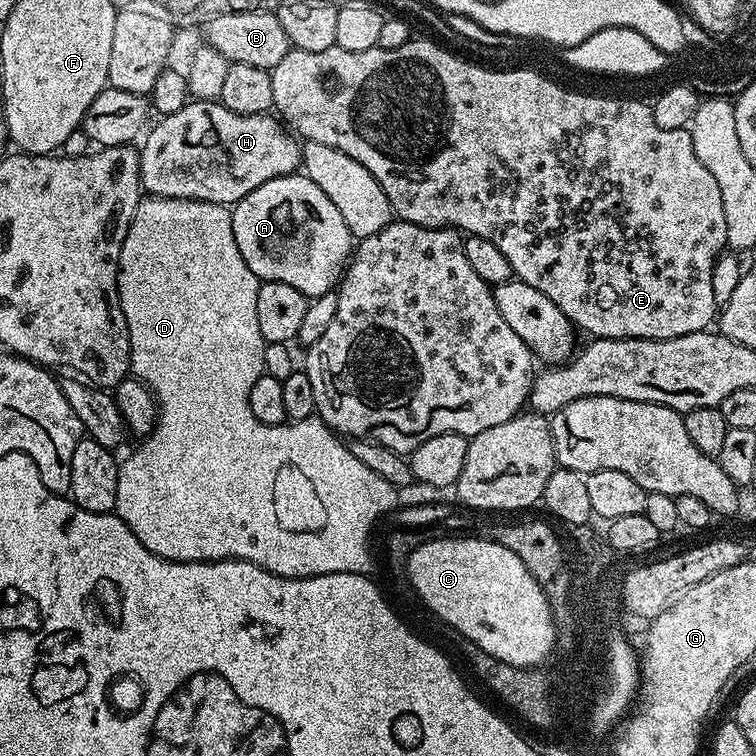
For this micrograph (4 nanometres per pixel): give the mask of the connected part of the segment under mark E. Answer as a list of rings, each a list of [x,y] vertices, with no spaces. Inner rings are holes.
[[[413,38],[407,40],[402,46],[398,46],[398,50],[386,50],[379,46],[357,52],[342,50],[338,47],[326,50],[292,48],[286,54],[286,58],[282,58],[282,62],[278,62],[278,66],[274,66],[270,70],[273,82],[272,108],[275,115],[297,137],[303,138],[305,141],[322,142],[322,146],[334,146],[338,150],[342,150],[342,154],[350,154],[350,158],[354,158],[354,162],[362,162],[362,166],[366,166],[366,170],[370,170],[370,174],[374,174],[374,178],[378,178],[382,190],[386,190],[386,198],[390,198],[390,206],[399,219],[427,228],[451,226],[468,236],[486,238],[486,242],[494,242],[494,246],[498,246],[498,250],[502,250],[506,262],[510,262],[513,277],[526,282],[526,286],[534,286],[534,290],[542,290],[542,294],[546,294],[546,298],[550,298],[550,302],[554,302],[554,306],[558,306],[558,310],[562,310],[562,314],[566,314],[566,318],[570,318],[570,322],[575,324],[581,333],[589,332],[587,334],[589,337],[602,340],[665,340],[666,338],[682,338],[682,334],[694,334],[711,329],[718,316],[711,279],[715,262],[725,251],[728,242],[726,210],[722,210],[722,194],[718,191],[718,182],[714,182],[710,170],[706,170],[706,166],[702,166],[702,162],[698,162],[698,154],[694,154],[691,131],[688,128],[662,130],[662,126],[658,126],[658,122],[654,122],[651,103],[645,102],[643,104],[640,100],[615,100],[612,96],[591,96],[588,92],[571,92],[570,89],[563,88],[562,85],[555,84],[552,80],[547,80],[542,73],[531,72],[528,68],[512,68],[509,72],[495,72],[492,68],[471,64],[470,61],[463,60],[462,57],[455,56],[452,52],[447,52],[442,46],[443,43],[437,42],[435,39],[432,40]]]

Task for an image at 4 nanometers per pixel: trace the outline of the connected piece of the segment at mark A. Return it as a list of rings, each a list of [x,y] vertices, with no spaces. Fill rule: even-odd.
[[[293,174],[274,178],[246,194],[231,209],[234,242],[238,242],[238,251],[250,270],[262,282],[282,282],[294,286],[303,296],[315,298],[333,291],[339,285],[344,270],[354,251],[354,237],[346,226],[342,214],[334,207],[334,202],[322,194],[314,182],[303,174]]]

